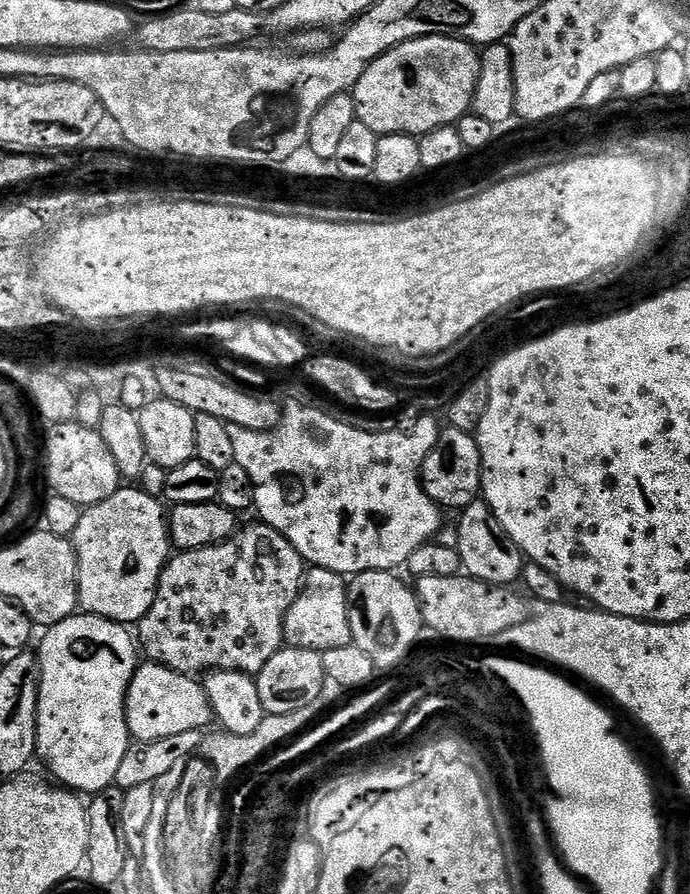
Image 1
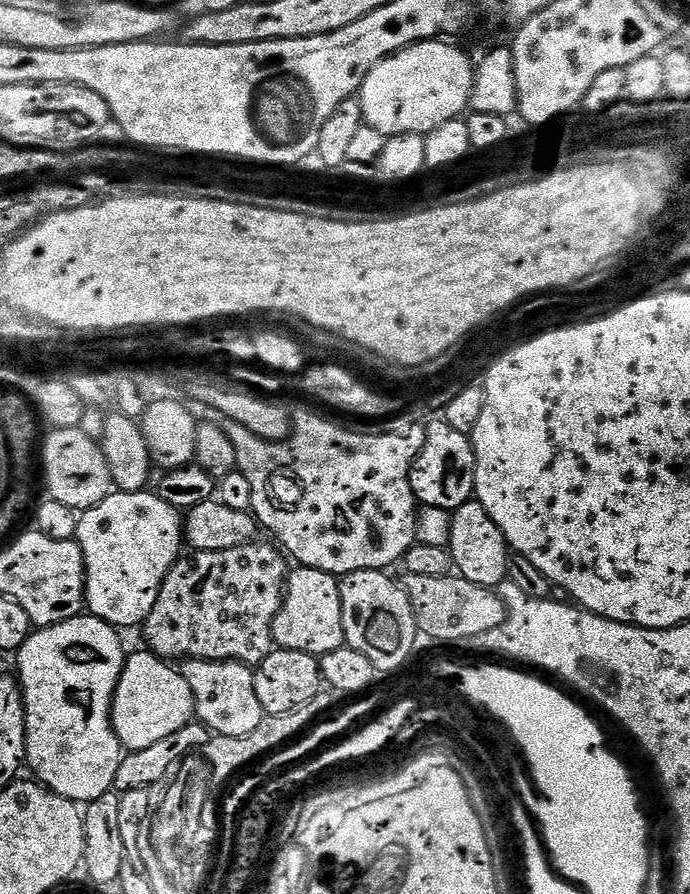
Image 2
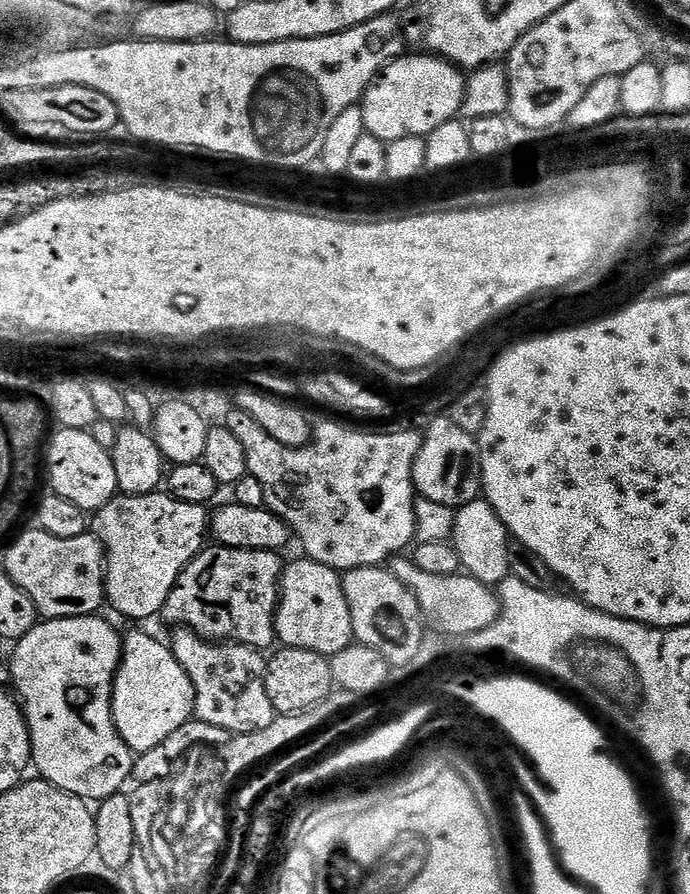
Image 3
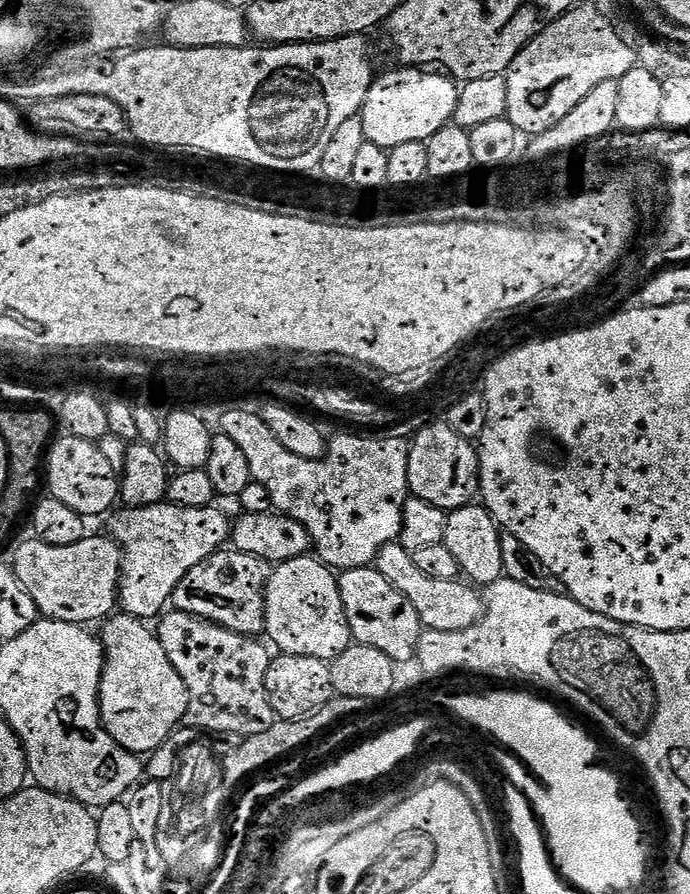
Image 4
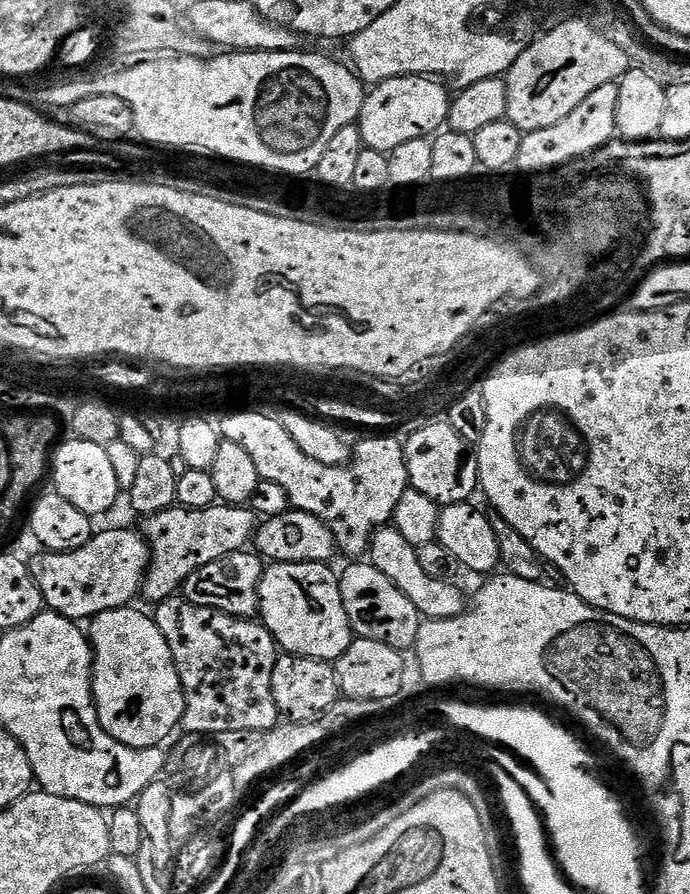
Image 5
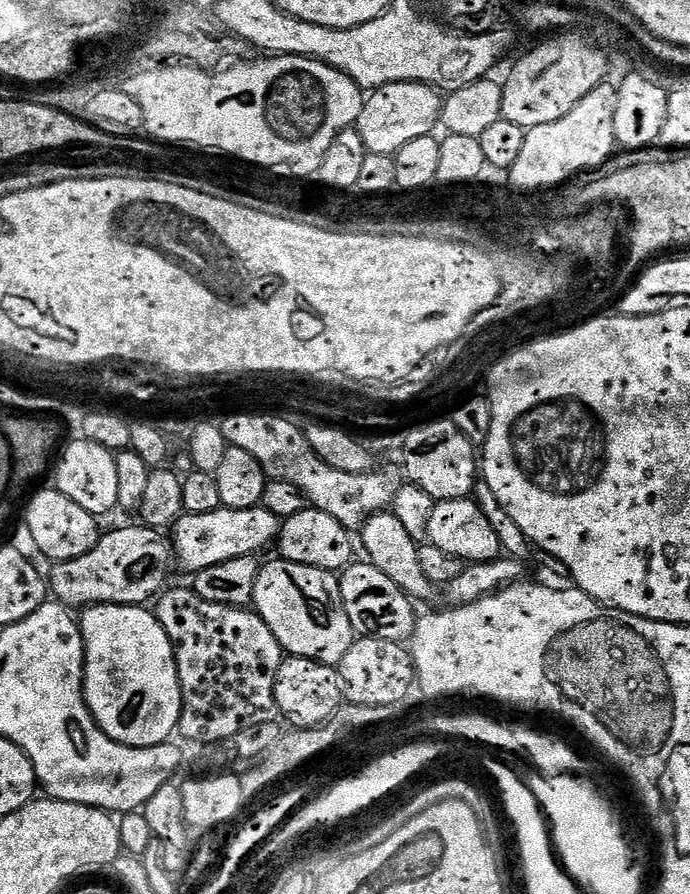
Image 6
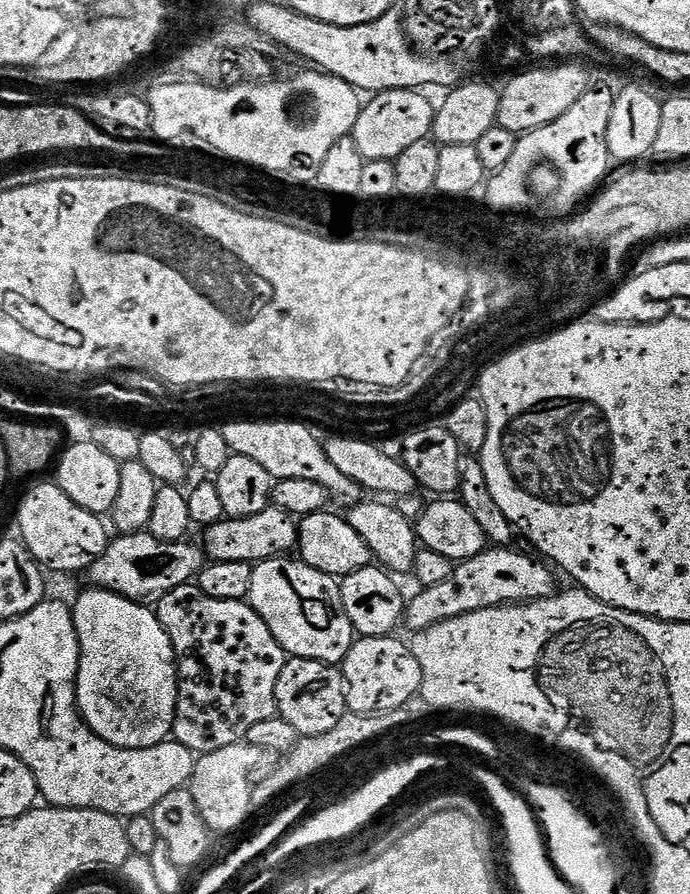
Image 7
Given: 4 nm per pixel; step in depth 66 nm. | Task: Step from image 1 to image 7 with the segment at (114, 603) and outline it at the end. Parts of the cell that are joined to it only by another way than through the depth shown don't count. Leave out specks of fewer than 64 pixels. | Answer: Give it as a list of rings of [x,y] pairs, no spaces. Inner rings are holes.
[[[270,506],[262,510],[262,514],[250,514],[248,518],[222,519],[215,521],[203,529],[202,547],[207,559],[212,562],[246,562],[253,566],[261,560],[284,558],[298,544],[297,517],[284,509]]]

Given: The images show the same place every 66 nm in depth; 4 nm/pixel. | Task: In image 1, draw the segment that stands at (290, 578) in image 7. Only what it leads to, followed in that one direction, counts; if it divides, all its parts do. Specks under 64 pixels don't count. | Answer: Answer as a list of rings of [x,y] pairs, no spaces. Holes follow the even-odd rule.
[[[312,568],[305,575],[304,587],[300,596],[290,606],[284,619],[284,642],[287,647],[314,650],[323,654],[326,650],[334,650],[338,646],[352,643],[350,630],[350,588],[345,577],[325,568]]]

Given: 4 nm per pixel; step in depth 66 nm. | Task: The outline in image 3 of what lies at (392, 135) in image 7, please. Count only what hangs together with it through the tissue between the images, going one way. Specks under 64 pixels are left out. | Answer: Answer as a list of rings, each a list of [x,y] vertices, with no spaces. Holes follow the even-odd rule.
[[[405,54],[392,61],[364,94],[364,130],[385,142],[407,136],[428,137],[438,126],[457,119],[464,107],[466,76],[456,65],[431,54]]]

